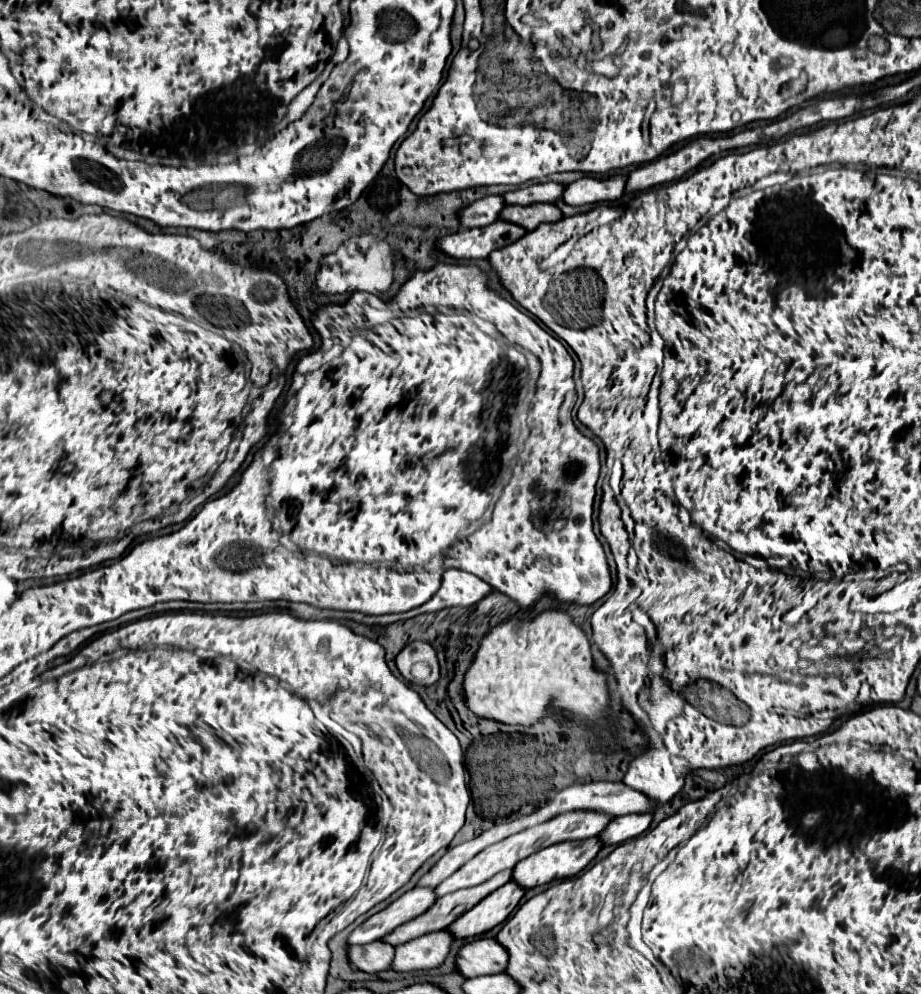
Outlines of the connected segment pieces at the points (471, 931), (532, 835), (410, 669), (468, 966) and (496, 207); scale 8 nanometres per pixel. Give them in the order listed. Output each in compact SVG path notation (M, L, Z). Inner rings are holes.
M512 880L504 884L504 888L498 888L496 892L486 896L480 904L462 914L448 928L452 930L454 938L472 938L482 932L488 932L510 916L510 912L518 906L524 892L526 890Z
M564 812L560 816L554 816L554 820L548 820L544 824L538 824L538 826L532 826L532 828L526 828L524 832L518 832L518 834L512 834L488 848L484 848L484 852L478 852L468 864L464 864L460 870L456 870L448 880L444 880L438 888L436 888L436 894L438 896L444 896L444 894L450 894L450 892L456 892L460 888L470 888L470 886L476 886L476 884L482 884L486 880L490 880L494 874L506 870L506 868L514 868L522 858L550 846L550 844L556 844L556 842L566 842L566 840L584 840L584 838L590 838L590 836L598 836L600 830L604 830L612 820L608 820L608 816L600 816L600 812Z
M412 642L404 648L406 652L396 656L396 666L400 674L420 686L432 686L440 678L440 666L436 658L436 650L426 642Z
M480 938L464 944L456 958L456 968L464 978L484 976L486 972L504 972L508 950L496 938Z
M486 196L482 200L476 200L468 204L460 212L460 222L464 228L478 228L478 226L488 226L500 218L500 212L504 208L504 198L502 196Z

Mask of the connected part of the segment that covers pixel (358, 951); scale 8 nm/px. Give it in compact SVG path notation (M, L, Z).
M374 940L364 946L350 946L348 948L350 964L358 970L372 972L372 974L390 968L394 952L396 952L396 948L392 948L392 944L384 944L382 940Z

